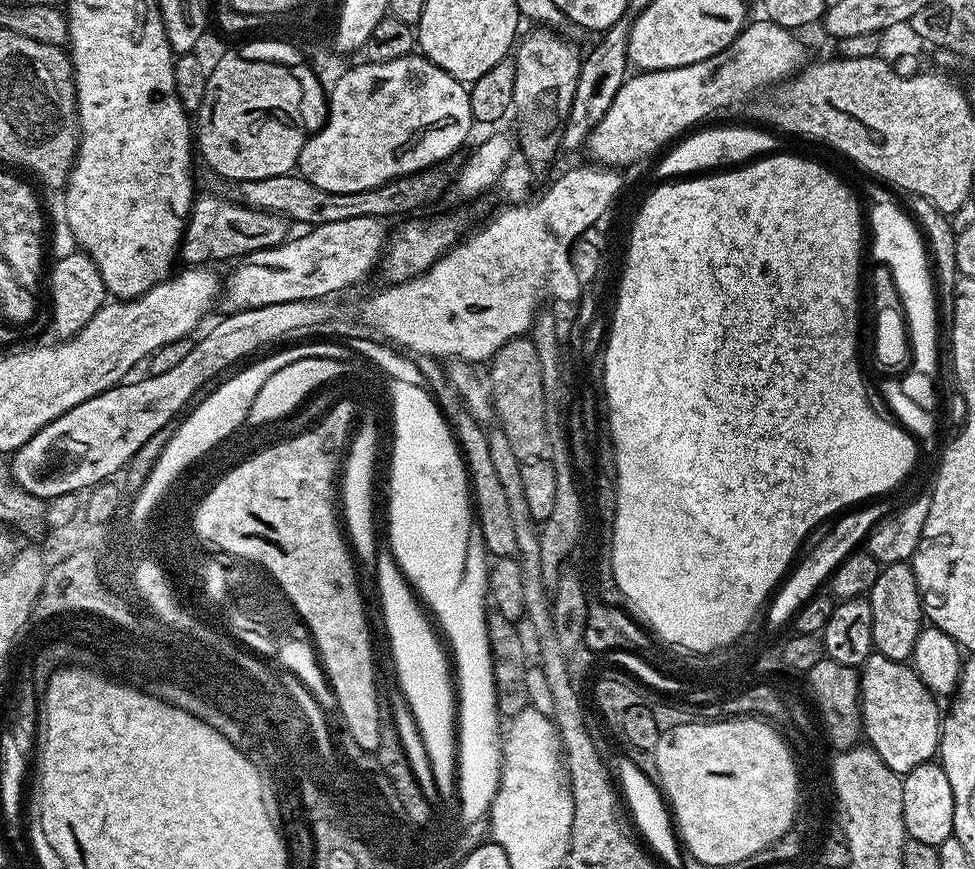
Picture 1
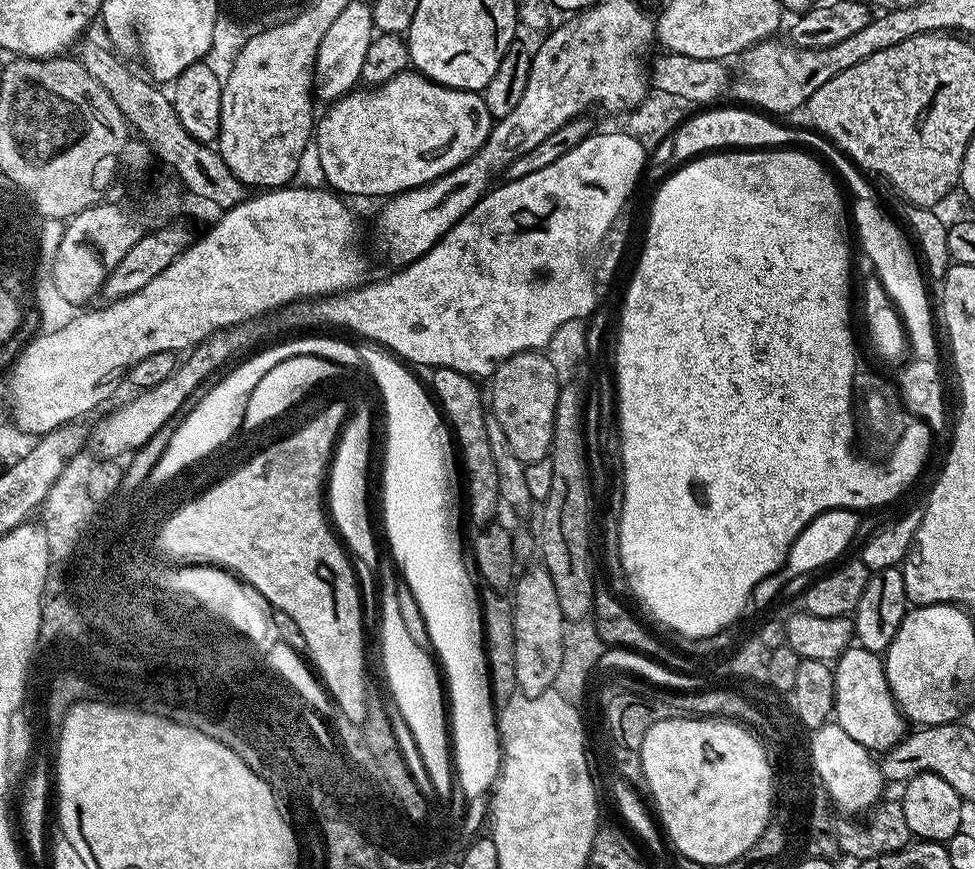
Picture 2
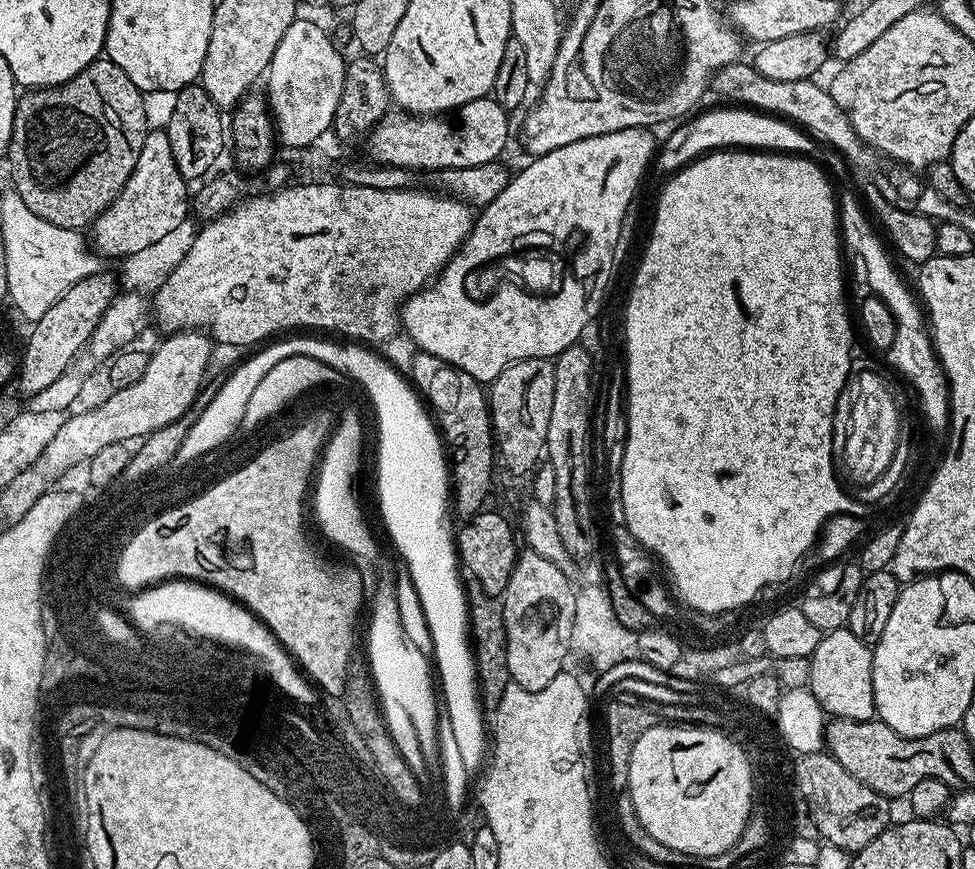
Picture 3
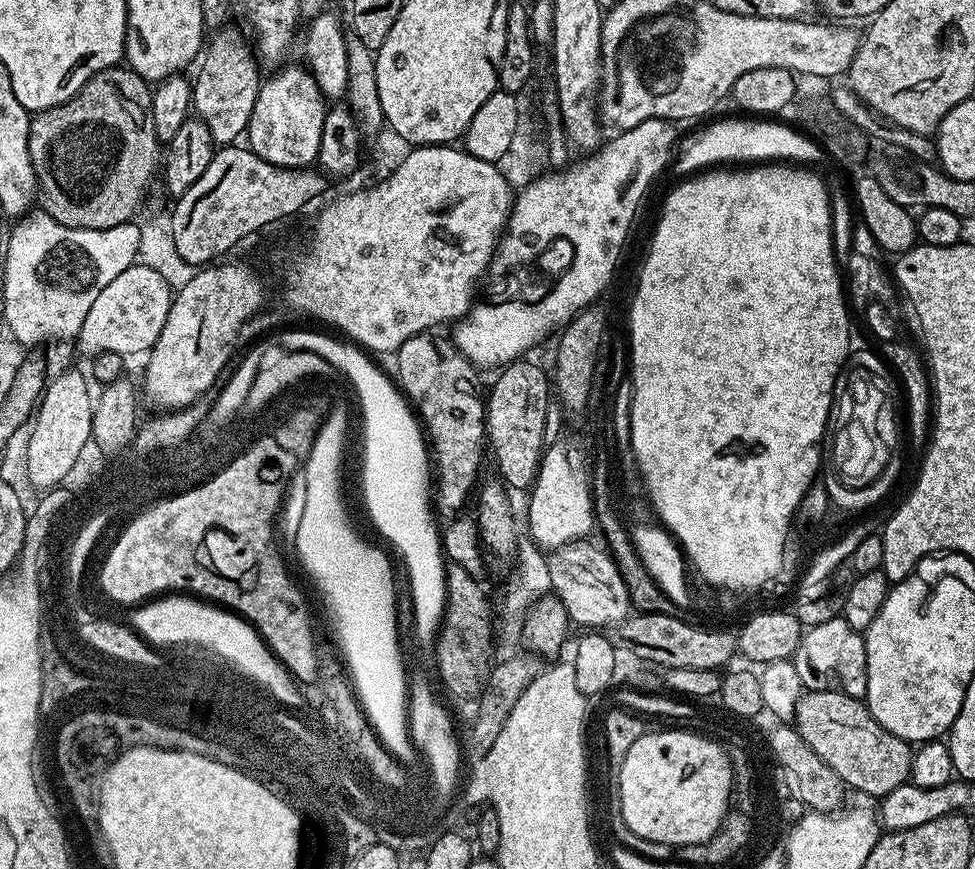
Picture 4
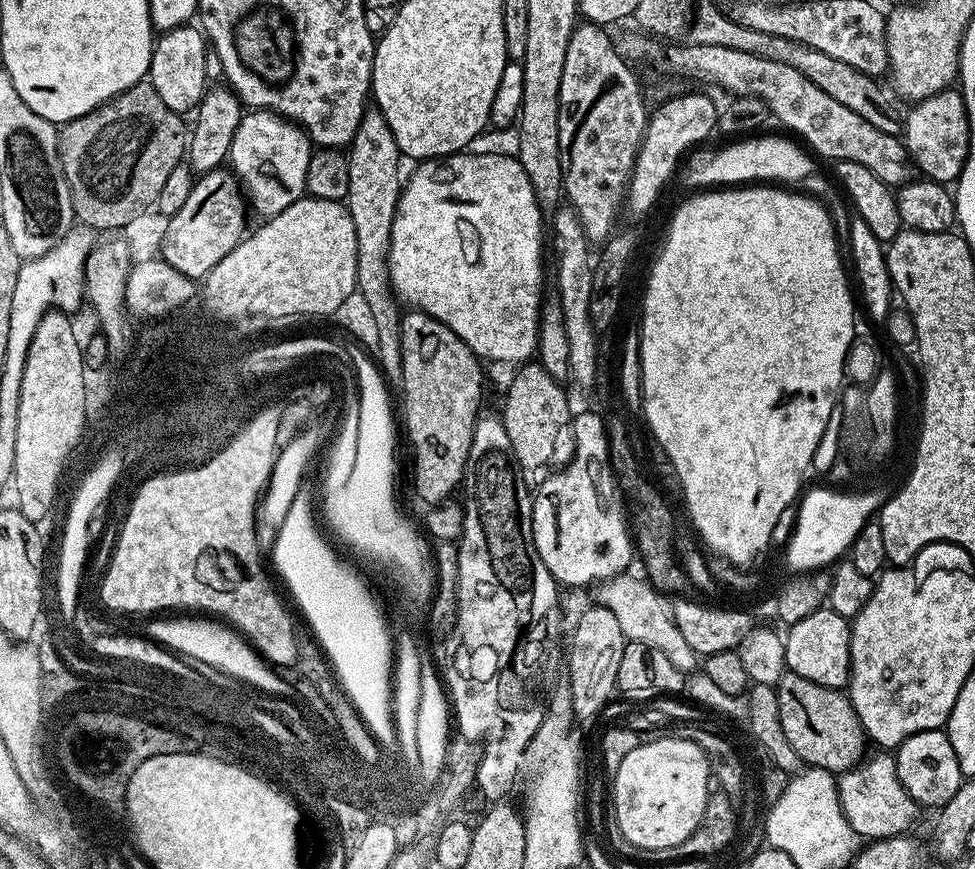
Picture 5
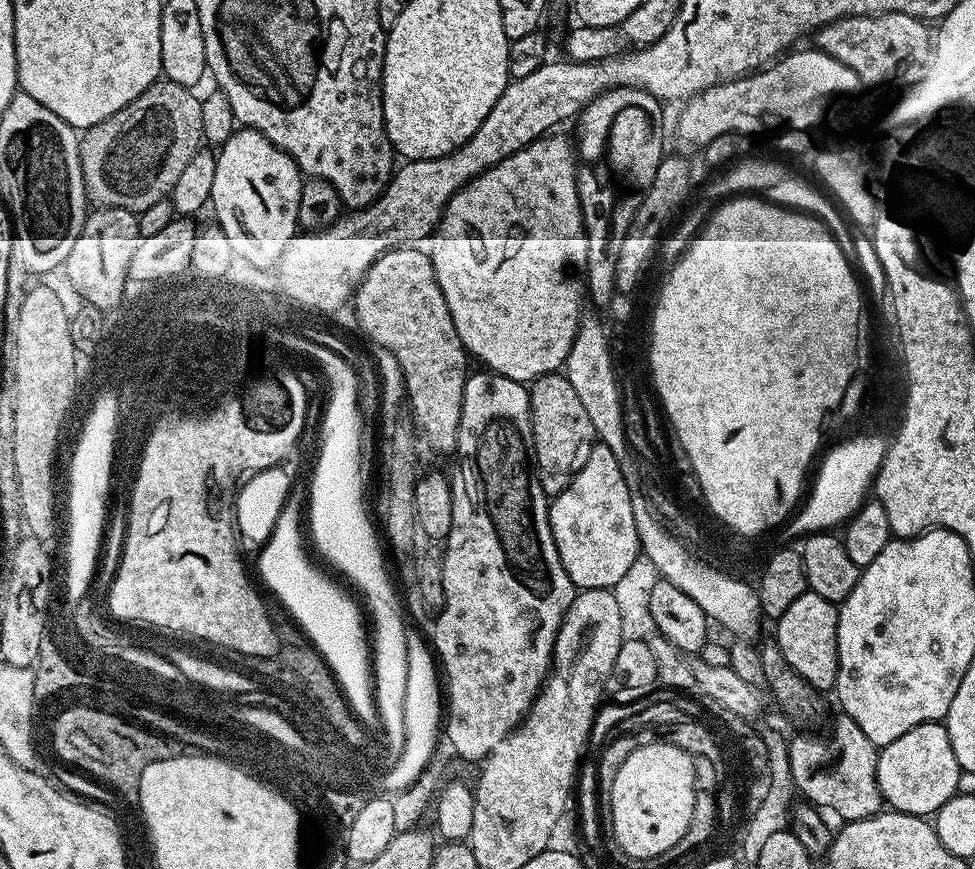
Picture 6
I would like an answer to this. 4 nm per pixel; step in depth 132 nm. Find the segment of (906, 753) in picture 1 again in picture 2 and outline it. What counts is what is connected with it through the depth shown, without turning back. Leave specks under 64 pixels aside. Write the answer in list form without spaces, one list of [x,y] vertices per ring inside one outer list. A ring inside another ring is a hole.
[[[859,646],[847,648],[834,662],[834,722],[873,754],[883,754],[906,735],[906,717],[896,704],[884,673],[883,659]]]

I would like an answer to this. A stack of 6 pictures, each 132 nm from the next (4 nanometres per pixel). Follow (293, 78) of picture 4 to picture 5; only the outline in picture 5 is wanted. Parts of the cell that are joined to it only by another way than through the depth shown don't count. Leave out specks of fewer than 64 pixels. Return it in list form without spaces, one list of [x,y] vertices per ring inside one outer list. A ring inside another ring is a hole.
[[[248,110],[241,115],[238,130],[234,130],[234,142],[230,142],[227,163],[231,171],[235,173],[236,179],[239,180],[240,187],[246,190],[251,211],[253,213],[256,211],[262,216],[260,218],[271,218],[305,195],[306,166],[310,166],[313,151],[312,141],[299,124],[293,124],[291,120],[277,116],[274,112]]]

